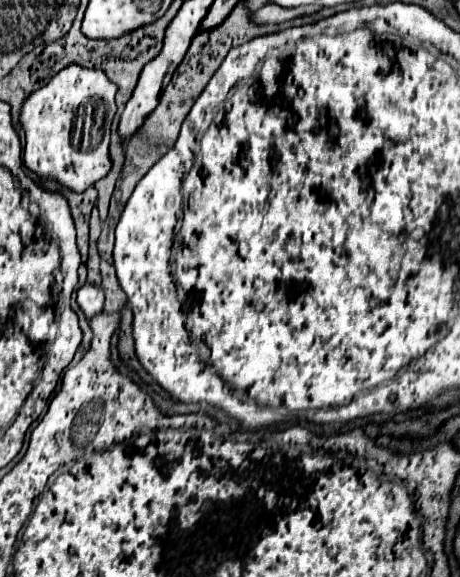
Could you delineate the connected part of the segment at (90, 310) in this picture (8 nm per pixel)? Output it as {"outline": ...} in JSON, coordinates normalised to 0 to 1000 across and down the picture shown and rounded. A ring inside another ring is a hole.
{"outline":[[[183,492],[170,503],[165,523],[170,523],[174,537],[187,544],[187,551],[200,551],[204,544],[213,544],[213,537],[222,537],[226,503],[217,496],[204,496],[204,492]]]}

